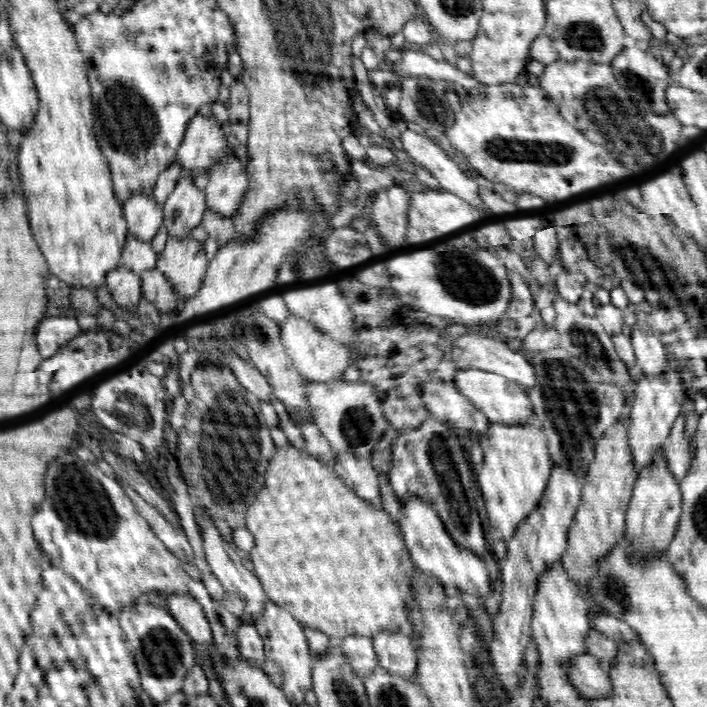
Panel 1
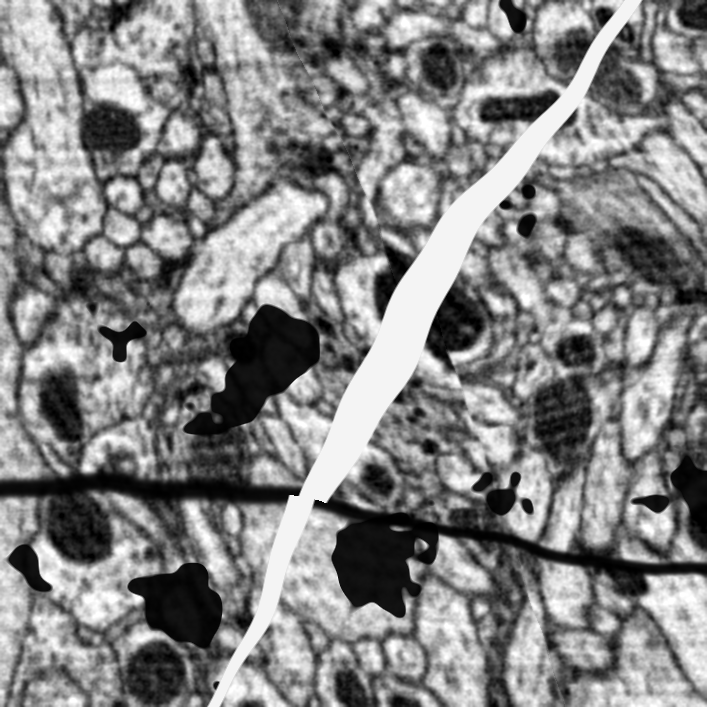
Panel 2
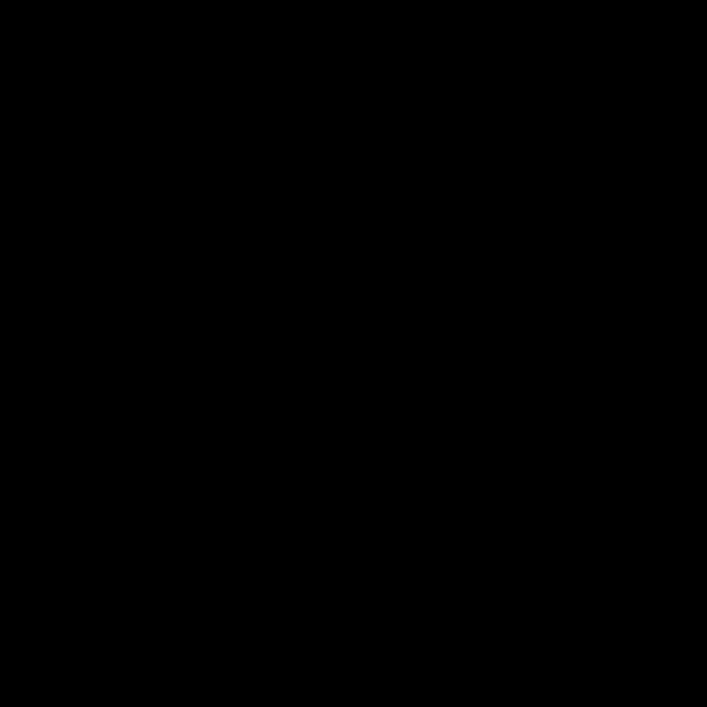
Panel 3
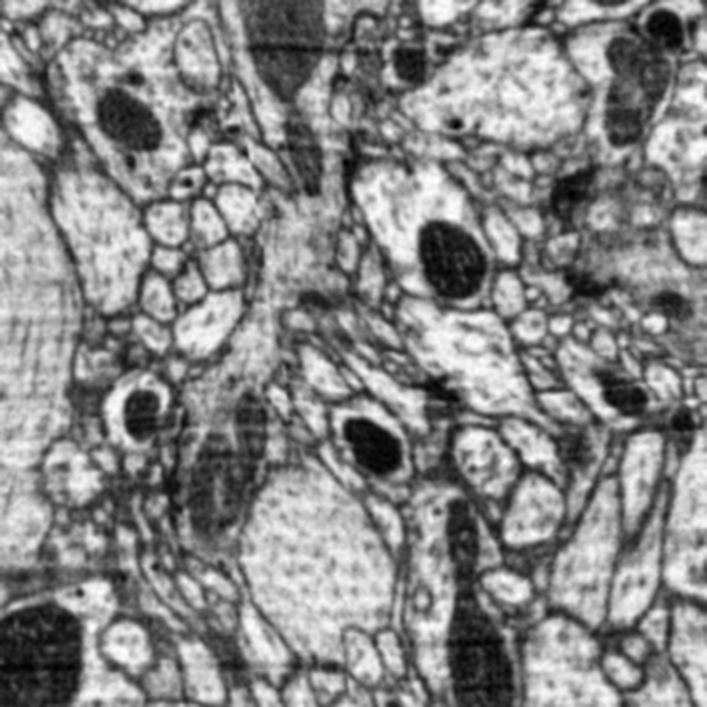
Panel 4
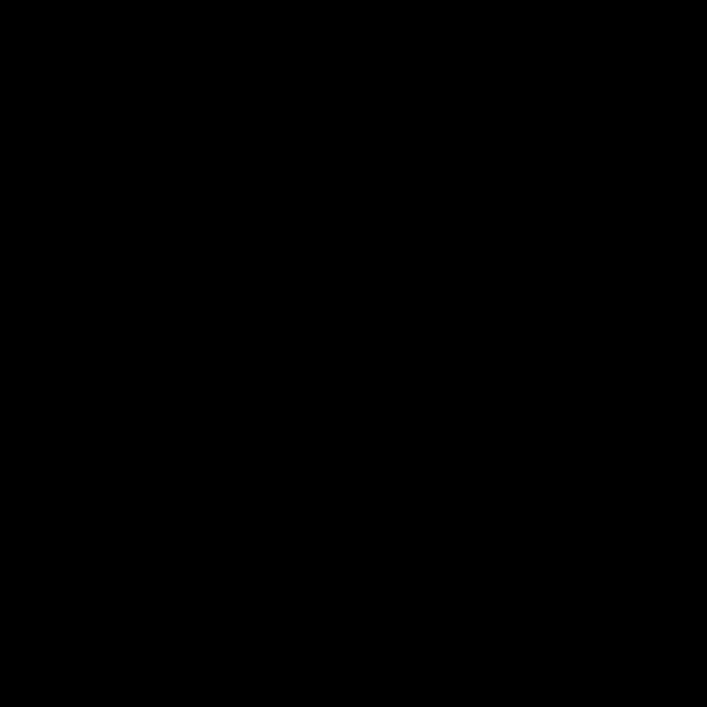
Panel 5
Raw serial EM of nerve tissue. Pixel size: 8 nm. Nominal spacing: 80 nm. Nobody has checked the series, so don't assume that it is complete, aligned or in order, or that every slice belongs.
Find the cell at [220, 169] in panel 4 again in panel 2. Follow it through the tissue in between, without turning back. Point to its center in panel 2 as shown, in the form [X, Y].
[180, 134]

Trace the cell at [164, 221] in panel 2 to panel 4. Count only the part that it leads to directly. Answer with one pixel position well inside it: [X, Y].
[225, 266]

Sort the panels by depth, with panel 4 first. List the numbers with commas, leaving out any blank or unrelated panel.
4, 1, 2

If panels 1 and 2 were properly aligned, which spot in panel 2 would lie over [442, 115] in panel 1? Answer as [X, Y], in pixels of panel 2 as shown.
[448, 74]

